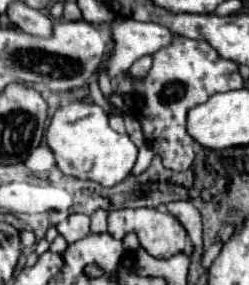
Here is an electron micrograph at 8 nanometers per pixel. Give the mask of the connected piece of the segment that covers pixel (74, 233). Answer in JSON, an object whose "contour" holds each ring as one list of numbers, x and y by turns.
{"contour":[[71,213,67,219,57,223,57,231,69,241,75,243,89,235,89,217,83,213]]}

